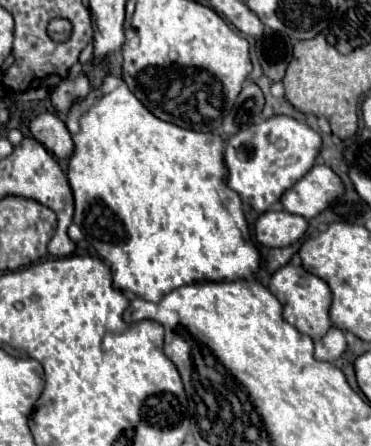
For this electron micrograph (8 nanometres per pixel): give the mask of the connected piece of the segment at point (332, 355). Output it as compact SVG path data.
M332 326L324 338L320 338L316 342L316 352L314 356L318 360L326 360L326 362L334 362L336 358L342 356L342 352L346 350L346 338L344 332L336 326Z

